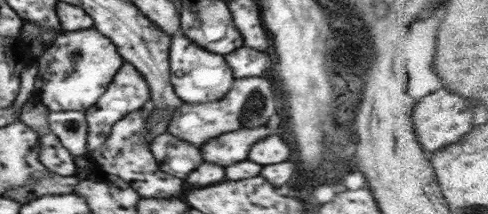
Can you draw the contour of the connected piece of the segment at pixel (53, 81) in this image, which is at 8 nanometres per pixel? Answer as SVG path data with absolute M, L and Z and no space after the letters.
M77 30L57 36L47 64L47 78L38 80L36 96L49 111L77 111L90 109L111 85L115 74L123 66L123 58L115 44L97 30Z

